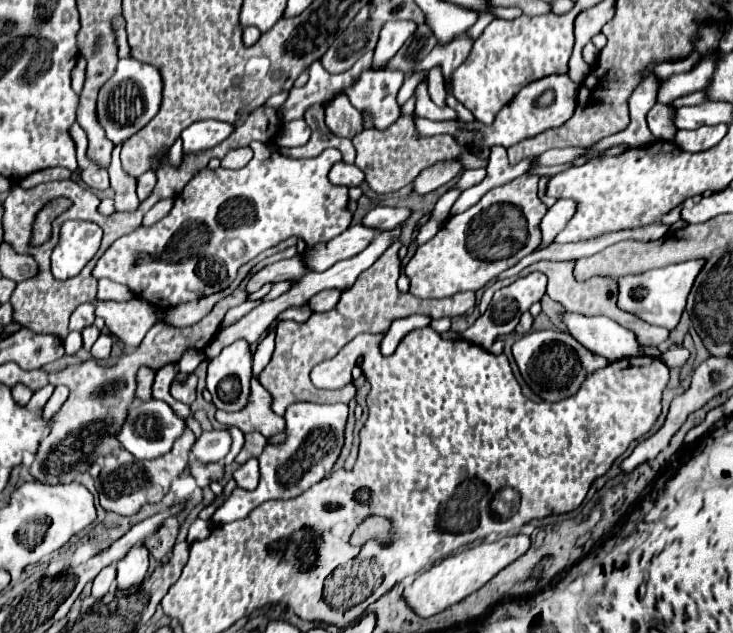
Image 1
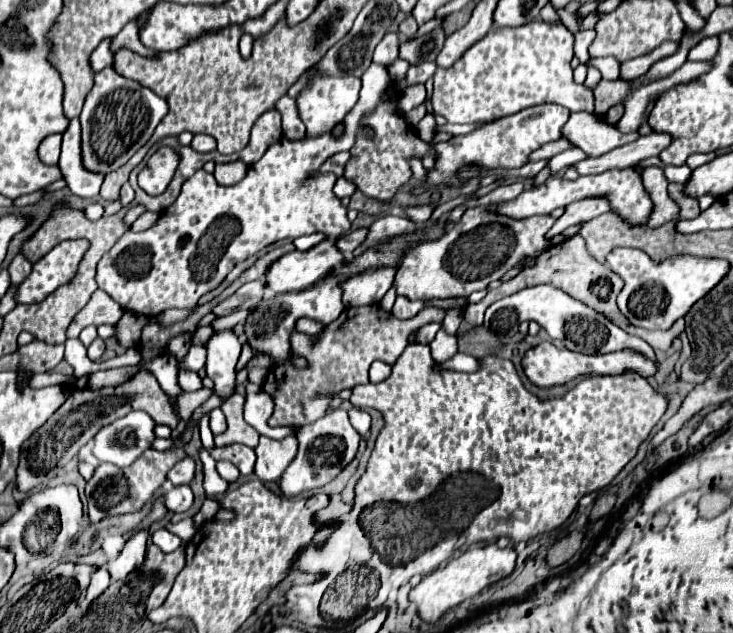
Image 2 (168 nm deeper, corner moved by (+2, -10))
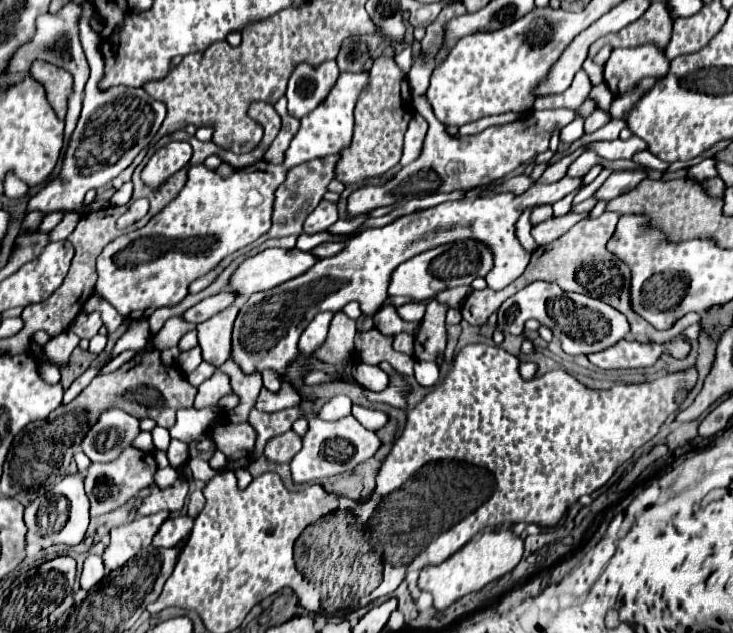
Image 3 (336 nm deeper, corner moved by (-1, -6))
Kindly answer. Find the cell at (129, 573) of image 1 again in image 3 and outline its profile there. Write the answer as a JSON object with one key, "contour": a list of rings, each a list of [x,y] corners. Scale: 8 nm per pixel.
{"contour":[[[160,511],[148,517],[138,517],[126,525],[120,525],[110,531],[110,545],[104,549],[104,567],[106,571],[114,571],[122,567],[138,549],[148,547],[158,533],[160,525],[168,519],[168,511]]]}

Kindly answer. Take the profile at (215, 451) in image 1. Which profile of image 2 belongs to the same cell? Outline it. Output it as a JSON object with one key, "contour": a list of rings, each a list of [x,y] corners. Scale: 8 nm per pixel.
{"contour":[[[185,457],[181,459],[173,471],[169,471],[169,481],[173,481],[173,485],[183,485],[183,483],[191,483],[195,477],[195,459],[193,457]]]}

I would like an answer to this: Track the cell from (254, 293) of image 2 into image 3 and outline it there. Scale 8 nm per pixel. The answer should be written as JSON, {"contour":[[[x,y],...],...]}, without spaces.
{"contour":[[[222,291],[222,293],[218,293],[218,295],[212,295],[212,297],[208,297],[208,299],[196,303],[194,307],[190,307],[190,309],[182,315],[182,319],[188,321],[188,323],[200,323],[200,321],[204,321],[206,317],[212,317],[212,315],[224,311],[224,307],[226,307],[226,305],[232,305],[232,303],[236,303],[236,295],[234,295],[234,293],[228,293],[228,291]]]}

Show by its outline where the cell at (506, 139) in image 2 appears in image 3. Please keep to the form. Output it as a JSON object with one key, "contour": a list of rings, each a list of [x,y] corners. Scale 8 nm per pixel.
{"contour":[[[425,95],[413,96],[411,105],[415,113],[422,115],[428,122],[428,135],[424,139],[418,159],[402,167],[390,181],[384,185],[362,185],[348,197],[348,219],[358,215],[368,215],[378,207],[404,203],[412,197],[424,197],[434,193],[452,193],[456,189],[474,189],[478,185],[486,187],[492,181],[498,181],[510,175],[514,169],[534,159],[536,155],[548,151],[550,133],[556,127],[566,127],[572,123],[578,113],[572,109],[554,109],[554,111],[534,111],[528,119],[520,119],[502,127],[488,127],[486,131],[470,137],[452,137],[444,131],[442,123],[436,119]]]}

